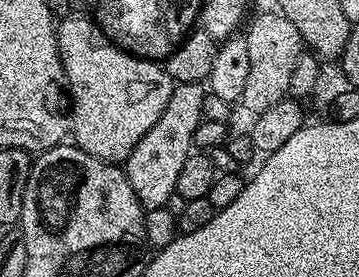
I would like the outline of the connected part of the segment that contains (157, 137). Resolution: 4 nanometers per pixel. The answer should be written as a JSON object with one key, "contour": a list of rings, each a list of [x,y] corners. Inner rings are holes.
{"contour":[[[174,83],[171,98],[167,98],[167,110],[159,114],[159,122],[139,138],[139,146],[131,150],[131,154],[123,162],[123,171],[131,190],[135,190],[135,198],[141,207],[163,208],[177,191],[179,174],[183,170],[183,162],[194,151],[193,135],[201,125],[203,98],[207,95],[204,83],[179,84]]]}

